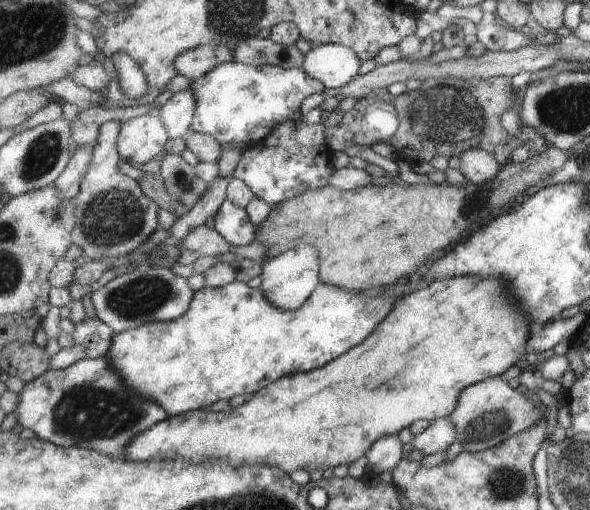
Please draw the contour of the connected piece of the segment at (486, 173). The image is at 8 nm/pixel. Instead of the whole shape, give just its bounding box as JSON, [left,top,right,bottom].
[460,149,504,185]

